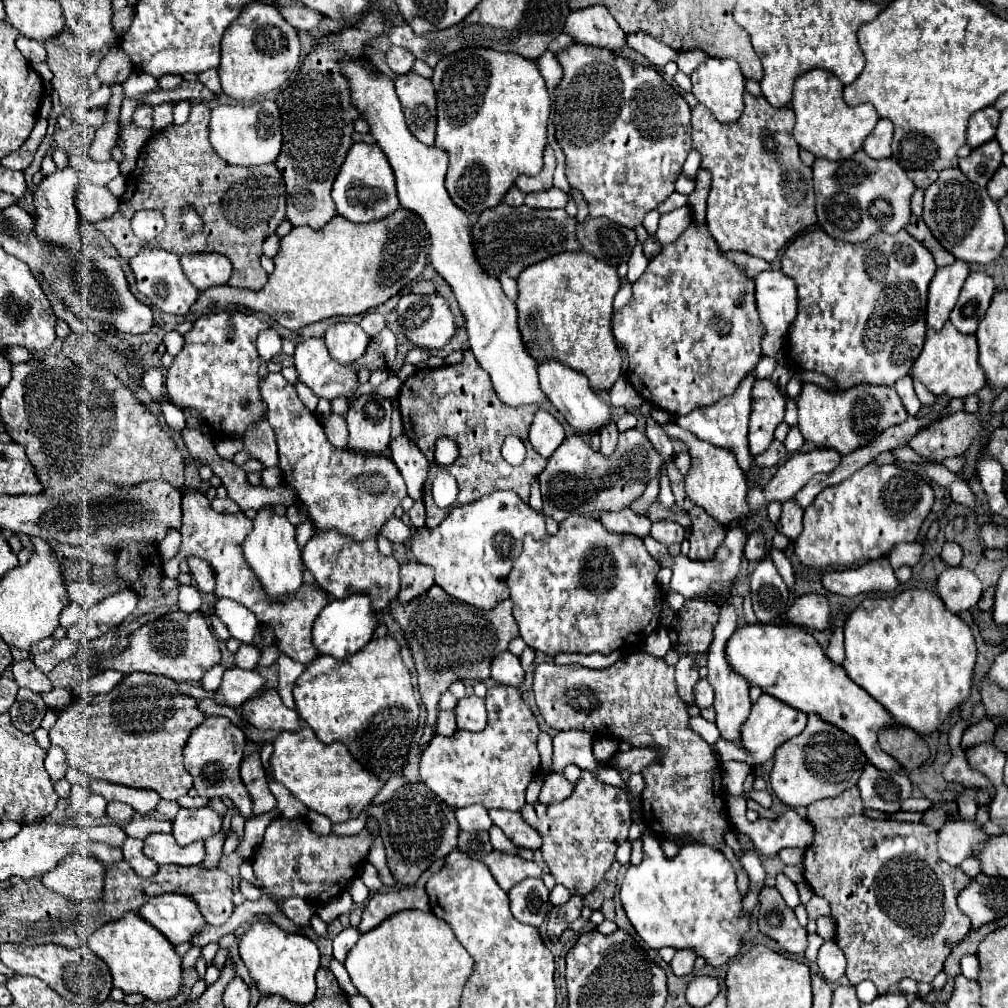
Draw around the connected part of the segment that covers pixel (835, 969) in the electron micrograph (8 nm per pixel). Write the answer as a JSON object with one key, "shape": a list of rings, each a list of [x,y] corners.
{"shape":[[[825,942],[819,948],[817,964],[825,980],[837,982],[845,974],[845,956],[841,954],[841,948],[835,942]]]}

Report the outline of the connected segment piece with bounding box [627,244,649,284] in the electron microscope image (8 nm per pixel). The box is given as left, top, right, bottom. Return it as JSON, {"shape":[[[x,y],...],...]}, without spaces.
{"shape":[[[641,244],[635,246],[633,254],[631,254],[631,260],[629,260],[629,272],[627,272],[627,280],[633,284],[635,280],[641,278],[641,274],[645,272],[649,260],[643,256],[643,250],[641,250]]]}

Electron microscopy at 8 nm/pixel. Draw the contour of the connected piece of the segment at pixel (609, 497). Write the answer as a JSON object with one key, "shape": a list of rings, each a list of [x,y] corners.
{"shape":[[[637,428],[619,434],[619,446],[611,458],[601,456],[601,452],[593,452],[579,434],[567,436],[563,444],[553,452],[547,462],[547,468],[539,476],[543,494],[543,514],[551,516],[557,522],[563,522],[571,514],[589,516],[593,512],[623,510],[645,492],[651,474],[655,478],[661,468],[661,454]]]}

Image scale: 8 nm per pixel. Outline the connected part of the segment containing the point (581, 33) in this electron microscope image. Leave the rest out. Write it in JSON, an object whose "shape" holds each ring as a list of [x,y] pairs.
{"shape":[[[589,6],[571,12],[565,20],[565,34],[569,34],[575,42],[605,46],[609,50],[619,50],[625,46],[625,32],[605,6]]]}

